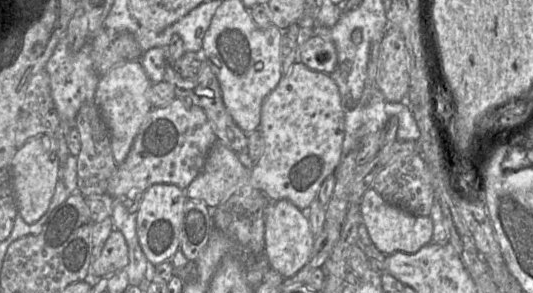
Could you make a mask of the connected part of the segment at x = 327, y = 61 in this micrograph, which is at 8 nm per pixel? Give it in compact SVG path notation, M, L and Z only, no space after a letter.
M313 35L299 48L298 61L309 69L331 75L337 66L337 51L331 41Z

